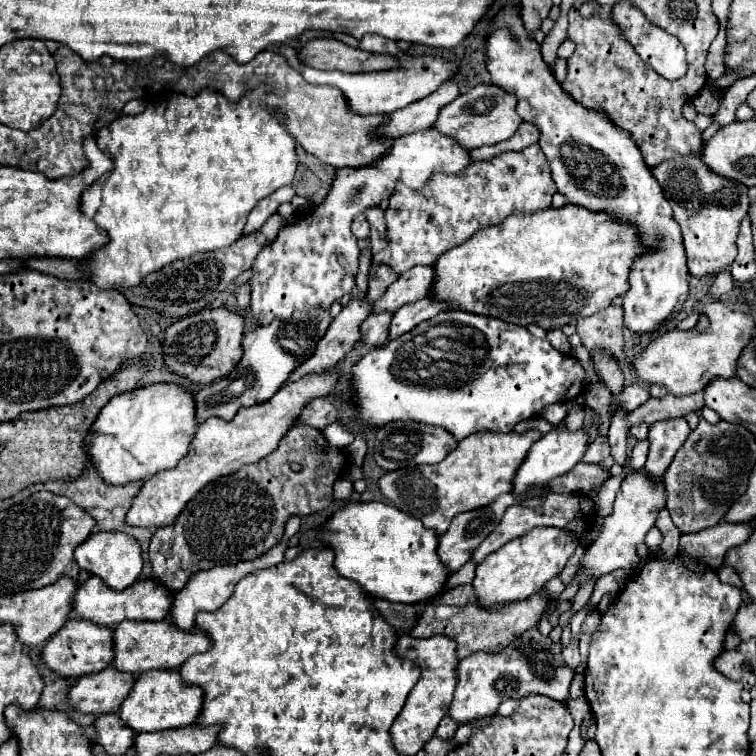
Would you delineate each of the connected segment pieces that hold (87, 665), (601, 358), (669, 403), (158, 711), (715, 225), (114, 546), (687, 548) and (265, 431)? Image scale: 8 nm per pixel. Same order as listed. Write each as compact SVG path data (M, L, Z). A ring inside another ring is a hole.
M70 618L62 630L58 630L52 640L44 642L40 650L42 664L62 678L80 678L84 674L100 672L112 662L112 630L96 626L88 620Z
M596 352L596 354L592 354L592 358L594 358L594 368L596 368L600 380L606 384L606 388L612 394L618 394L624 388L624 376L622 376L616 360L606 352Z
M702 392L692 394L692 396L684 396L684 398L666 394L666 396L660 398L660 400L648 398L648 402L644 402L644 406L638 406L636 410L628 412L628 414L624 416L624 420L628 420L630 426L638 426L638 424L648 424L648 426L652 426L654 422L678 418L678 416L684 416L684 414L688 414L688 412L692 412L692 410L702 408L702 406L704 406Z
M150 670L148 674L140 674L130 690L130 694L120 704L118 716L124 724L128 724L136 734L140 732L158 732L168 728L184 728L194 724L202 708L202 690L186 686L180 680L178 672L168 670Z
M698 156L662 162L660 166L652 168L652 174L660 182L674 210L674 220L682 228L690 274L694 278L706 278L730 266L736 258L736 236L738 236L740 220L750 208L746 196L748 188L742 186L740 182L732 182L728 178L716 176L702 164ZM712 198L738 198L738 200L734 204L722 204L720 200L712 200Z
M96 532L96 534L92 534L86 542L82 542L74 550L74 558L82 570L102 578L104 584L108 584L108 588L112 588L112 590L124 590L126 586L130 586L138 578L138 574L142 570L140 546L136 544L134 538L130 538L128 534L122 534L122 532Z
M720 522L708 530L698 534L682 534L680 536L680 552L698 560L700 564L708 564L708 568L718 570L724 562L726 552L732 546L742 544L752 534L750 524L728 524Z
M332 368L322 374L308 374L302 380L288 384L286 388L278 390L268 402L256 404L250 408L240 408L236 416L230 422L224 422L220 418L210 418L202 426L198 426L196 436L190 442L190 452L176 464L172 470L164 470L160 474L154 474L150 480L144 482L142 490L132 500L132 506L126 514L128 526L138 528L160 528L170 526L176 522L188 500L192 500L194 494L198 494L208 482L232 474L240 470L242 466L254 464L262 460L266 454L276 450L282 436L288 432L290 424L298 418L302 406L316 396L324 396L334 390L334 384L338 380L338 370Z

